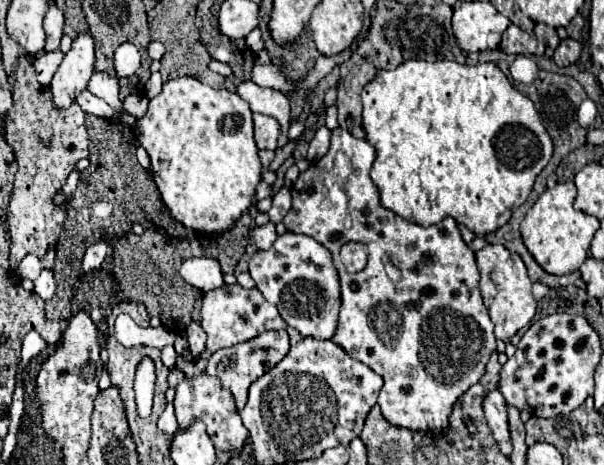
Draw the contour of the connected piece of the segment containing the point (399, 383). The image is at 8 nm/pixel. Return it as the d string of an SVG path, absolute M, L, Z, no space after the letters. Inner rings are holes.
M343 128L333 130L329 152L321 160L311 162L293 184L293 206L285 214L283 224L287 226L287 232L307 234L331 252L341 284L339 320L331 342L341 346L351 358L367 364L385 380L379 394L383 418L397 428L425 432L427 436L437 438L449 428L453 404L481 380L491 354L497 350L493 322L483 306L475 252L463 242L457 222L447 216L445 220L423 228L383 208L379 204L379 190L369 178L373 160L375 148L367 144L367 140L357 140ZM347 240L359 240L369 246L369 264L357 274L349 274L339 260L339 246ZM383 256L389 256L389 260L401 268L403 278L397 284L387 278Z

